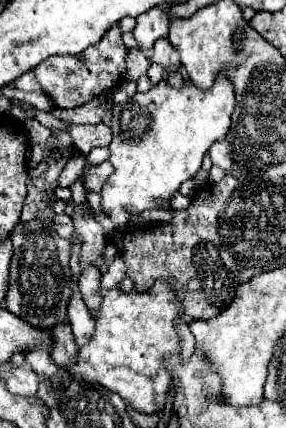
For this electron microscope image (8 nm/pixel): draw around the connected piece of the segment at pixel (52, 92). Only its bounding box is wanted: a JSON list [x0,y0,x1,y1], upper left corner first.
[34,26,128,108]

